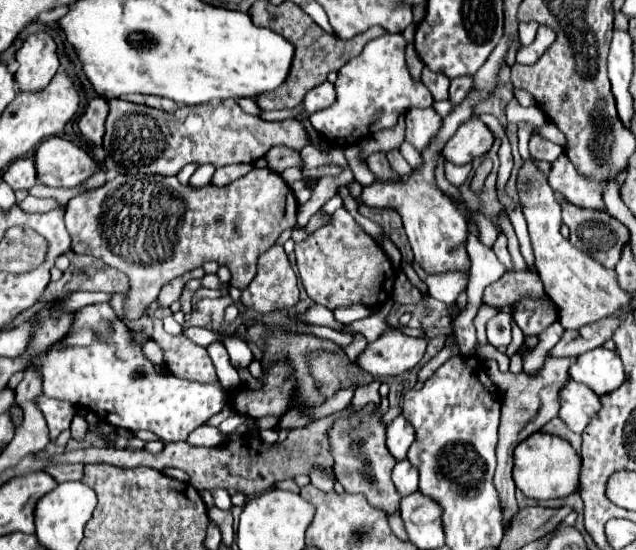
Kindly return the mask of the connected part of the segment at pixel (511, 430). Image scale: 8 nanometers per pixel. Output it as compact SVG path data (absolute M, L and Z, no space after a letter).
M549 353L545 355L543 367L535 375L521 373L501 373L497 361L485 361L485 371L489 379L505 391L503 409L501 409L501 427L499 427L499 445L497 445L497 471L495 471L495 489L499 491L499 499L503 503L503 527L511 521L515 511L519 511L515 501L515 483L511 477L513 467L513 449L517 443L527 439L529 435L537 433L547 421L559 415L559 391L569 381L569 369L577 357L571 359L553 359Z

